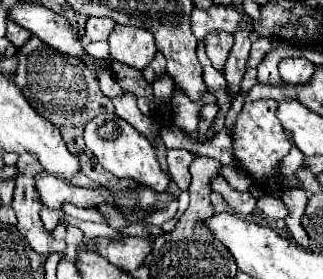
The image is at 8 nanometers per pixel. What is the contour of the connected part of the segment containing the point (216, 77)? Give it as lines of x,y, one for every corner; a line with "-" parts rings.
203,40
198,42
197,57
200,59
200,65
202,65
202,71
204,71
204,75
202,75
202,77
204,77
204,83
206,83
208,91
212,91
212,93
216,95
218,107
220,107
216,119
210,123
210,129
208,129
208,133
206,133
206,139
210,139
210,137
214,137
218,131
224,129
224,119
226,119
230,107
232,107
232,97
230,97
230,91
228,91
228,83
226,83
226,79
224,79
224,73
212,67
212,63
208,55
206,55

